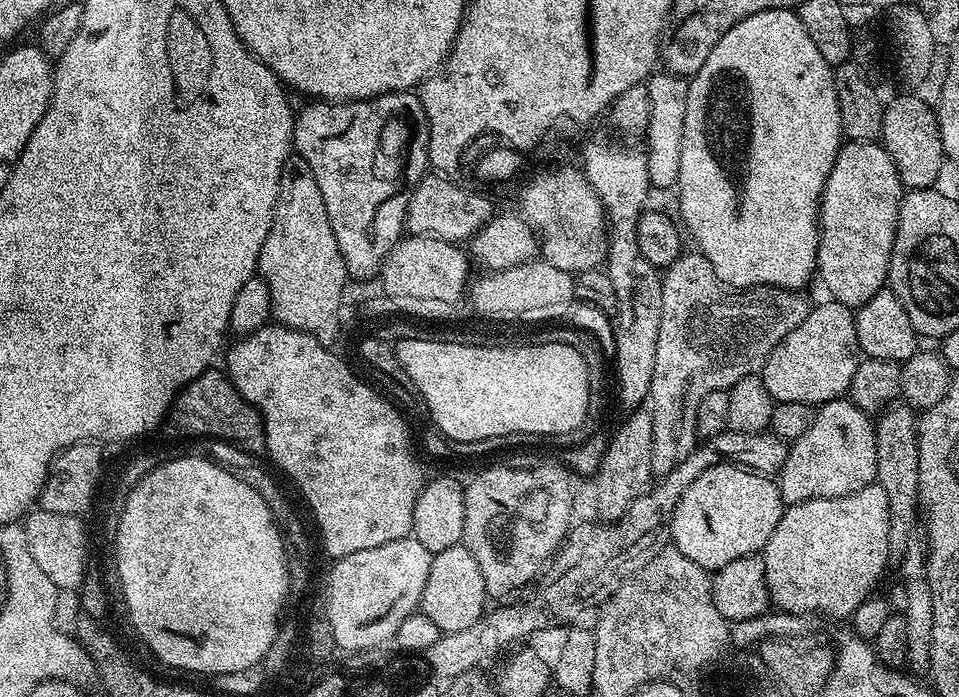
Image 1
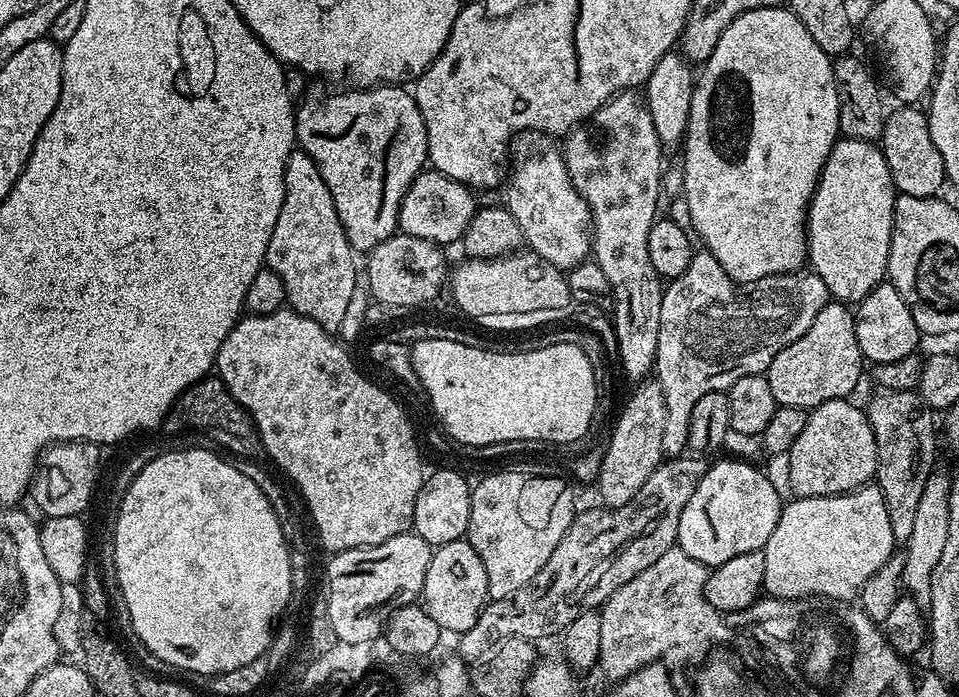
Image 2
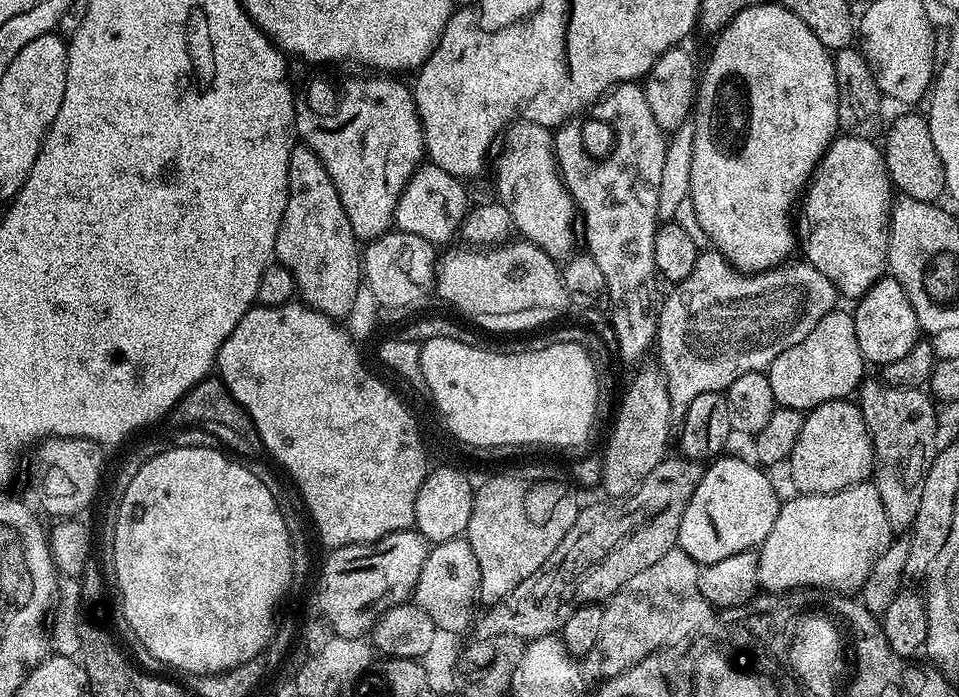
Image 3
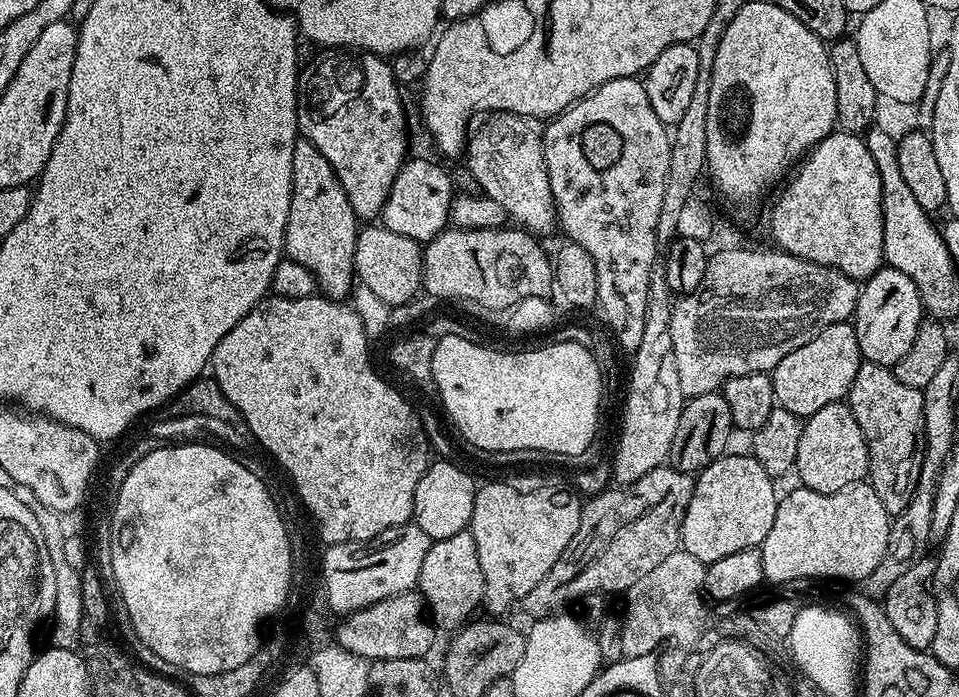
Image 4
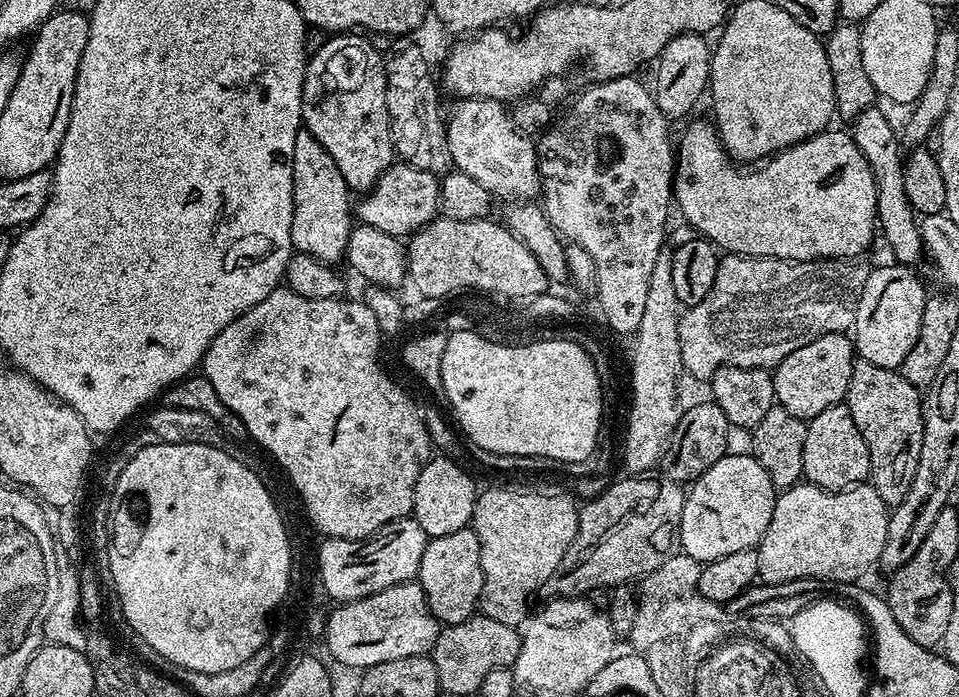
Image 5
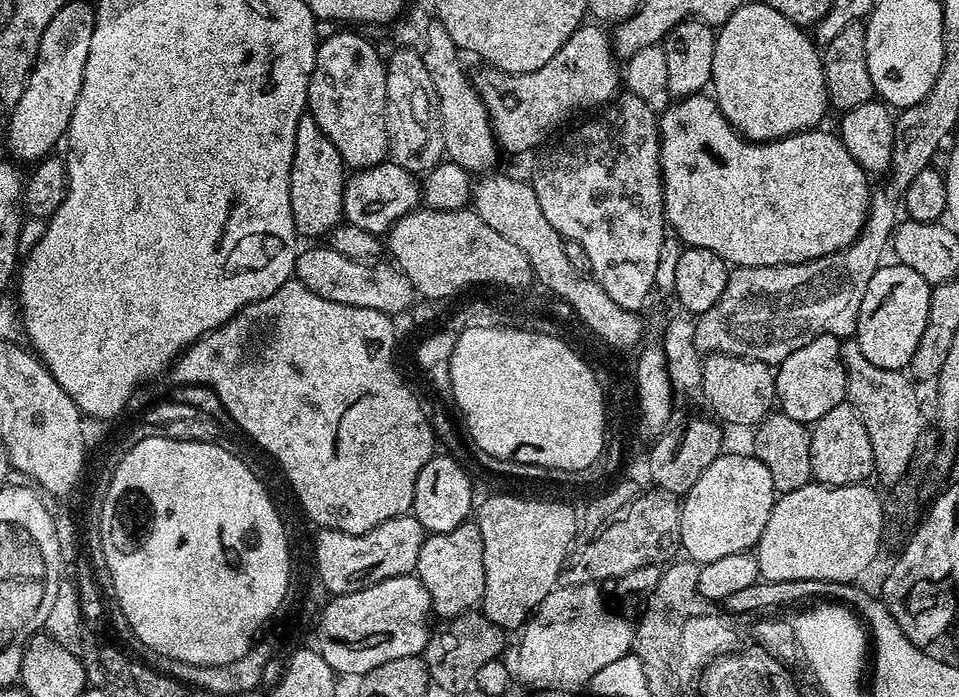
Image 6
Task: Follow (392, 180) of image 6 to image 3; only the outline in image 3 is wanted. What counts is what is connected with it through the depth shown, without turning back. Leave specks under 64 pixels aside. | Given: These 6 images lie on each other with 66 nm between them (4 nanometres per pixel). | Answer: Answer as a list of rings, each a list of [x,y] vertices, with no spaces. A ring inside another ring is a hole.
[[[424,162],[417,167],[415,174],[408,179],[408,184],[396,203],[394,224],[399,231],[406,234],[418,234],[418,238],[426,238],[433,246],[441,246],[460,231],[460,224],[470,207],[468,196],[459,179],[446,170]]]

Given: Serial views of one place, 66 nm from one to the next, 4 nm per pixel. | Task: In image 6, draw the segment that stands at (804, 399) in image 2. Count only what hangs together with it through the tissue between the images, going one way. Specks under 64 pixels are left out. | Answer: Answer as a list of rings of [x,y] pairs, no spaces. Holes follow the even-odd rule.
[[[819,336],[802,350],[794,350],[775,369],[776,398],[779,411],[785,412],[794,422],[809,426],[816,423],[822,414],[834,410],[834,406],[845,403],[848,394],[848,375],[844,369],[844,360],[840,356],[842,340],[838,336]]]

